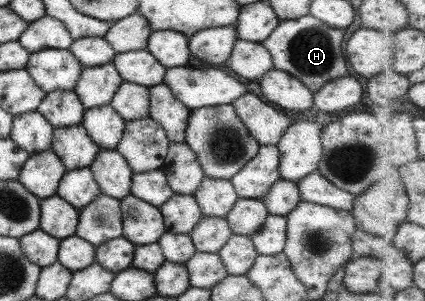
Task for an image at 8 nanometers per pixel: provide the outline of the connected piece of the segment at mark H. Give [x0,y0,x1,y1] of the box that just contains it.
[260,16,350,93]

